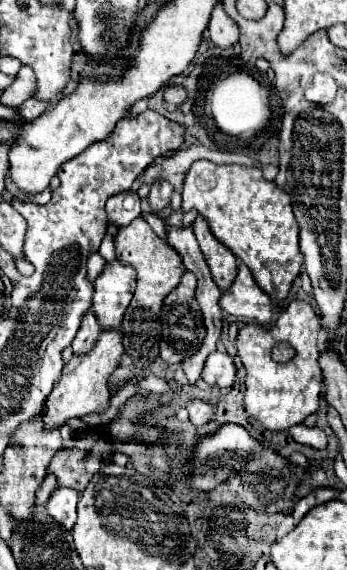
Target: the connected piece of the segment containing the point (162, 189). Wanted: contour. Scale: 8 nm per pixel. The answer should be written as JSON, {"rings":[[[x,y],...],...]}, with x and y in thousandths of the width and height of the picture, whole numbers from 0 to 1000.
{"rings":[[[461,318],[450,321],[438,332],[432,332],[432,342],[427,342],[427,356],[438,363],[444,374],[461,374],[467,367],[478,367],[490,360],[490,346],[501,339],[501,328],[484,321],[484,318]]]}

